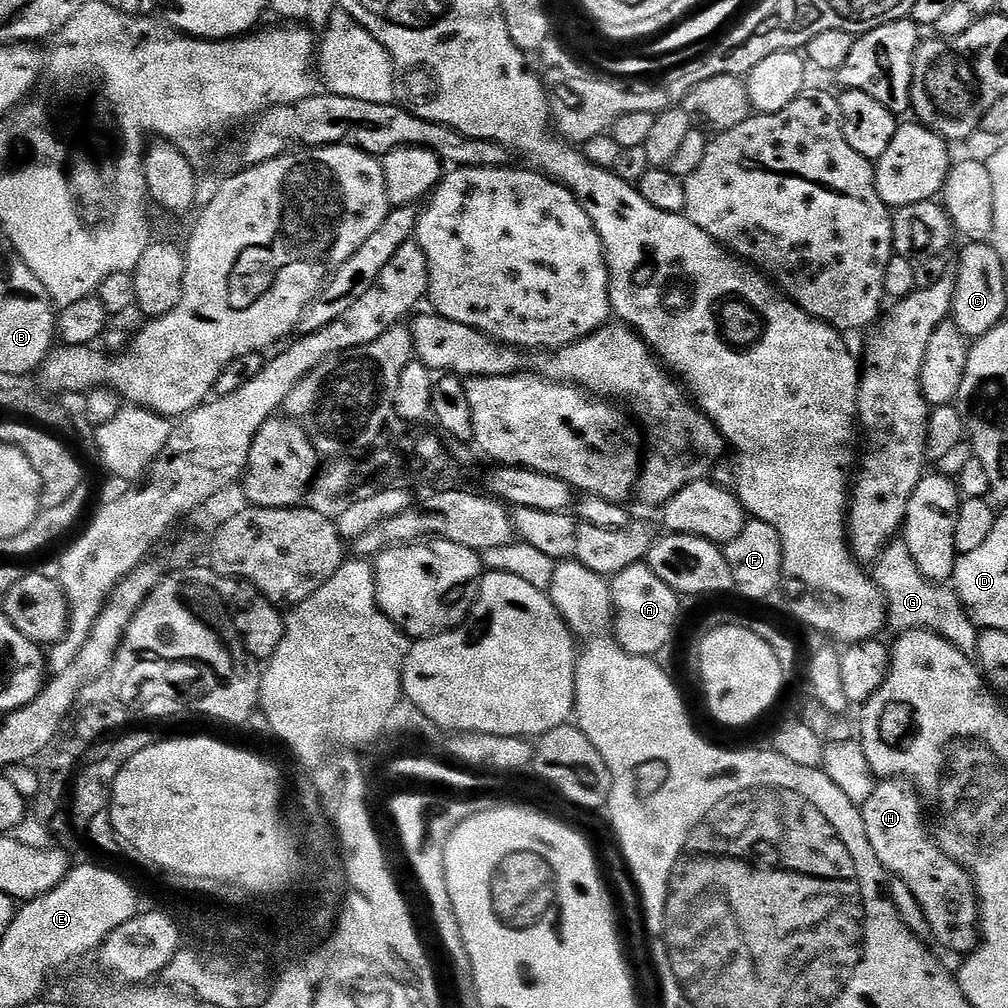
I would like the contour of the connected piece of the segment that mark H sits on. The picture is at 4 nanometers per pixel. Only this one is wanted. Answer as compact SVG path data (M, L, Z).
M903 778L881 779L868 801L862 805L866 838L870 838L870 846L874 846L874 854L885 873L893 872L891 875L897 880L906 882L906 886L910 886L910 894L918 898L918 906L922 906L922 914L926 914L930 936L952 952L971 953L978 944L978 893L974 887L974 881L971 875L957 864L941 845L939 848L928 837L920 808L922 809L922 801L917 796L916 789L907 780Z

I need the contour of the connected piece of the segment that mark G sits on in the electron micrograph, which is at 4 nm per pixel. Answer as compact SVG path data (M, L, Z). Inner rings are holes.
M893 539L888 547L881 552L880 559L875 561L873 568L876 569L871 569L870 575L876 581L877 586L880 587L880 593L884 595L887 623L891 627L893 624L897 633L912 632L915 628L924 628L928 632L937 632L939 636L946 638L946 642L950 642L955 648L962 650L962 654L975 657L978 638L980 637L976 623L970 619L964 604L958 599L951 587L941 586L939 583L924 577L922 570L918 570L918 566L914 562L910 550L905 546L903 539Z

